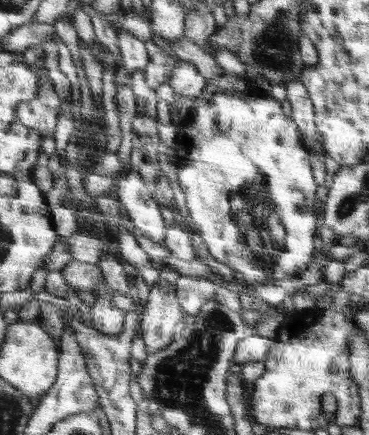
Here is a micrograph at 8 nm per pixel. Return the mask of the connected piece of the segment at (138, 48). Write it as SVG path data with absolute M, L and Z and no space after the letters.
M117 30L117 46L121 54L121 64L117 66L117 80L120 85L129 84L129 78L136 70L144 69L149 62L146 44L129 32Z

